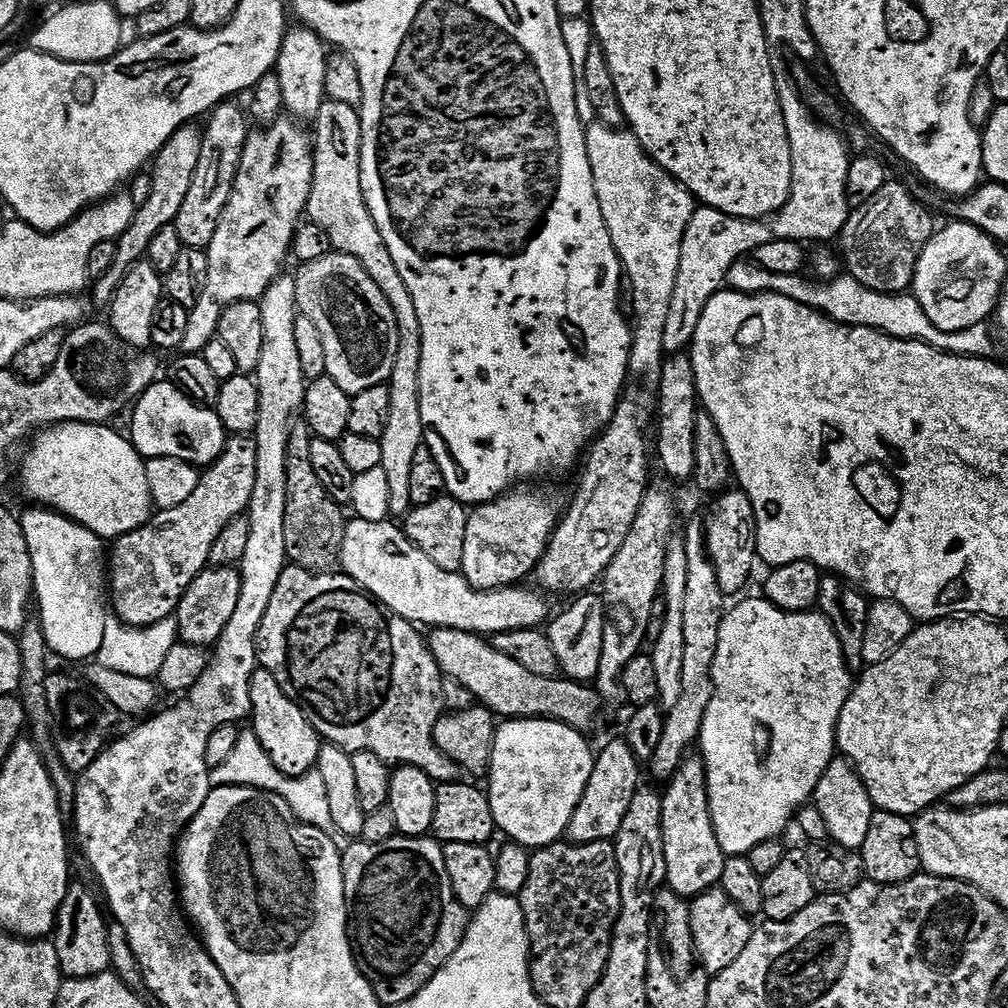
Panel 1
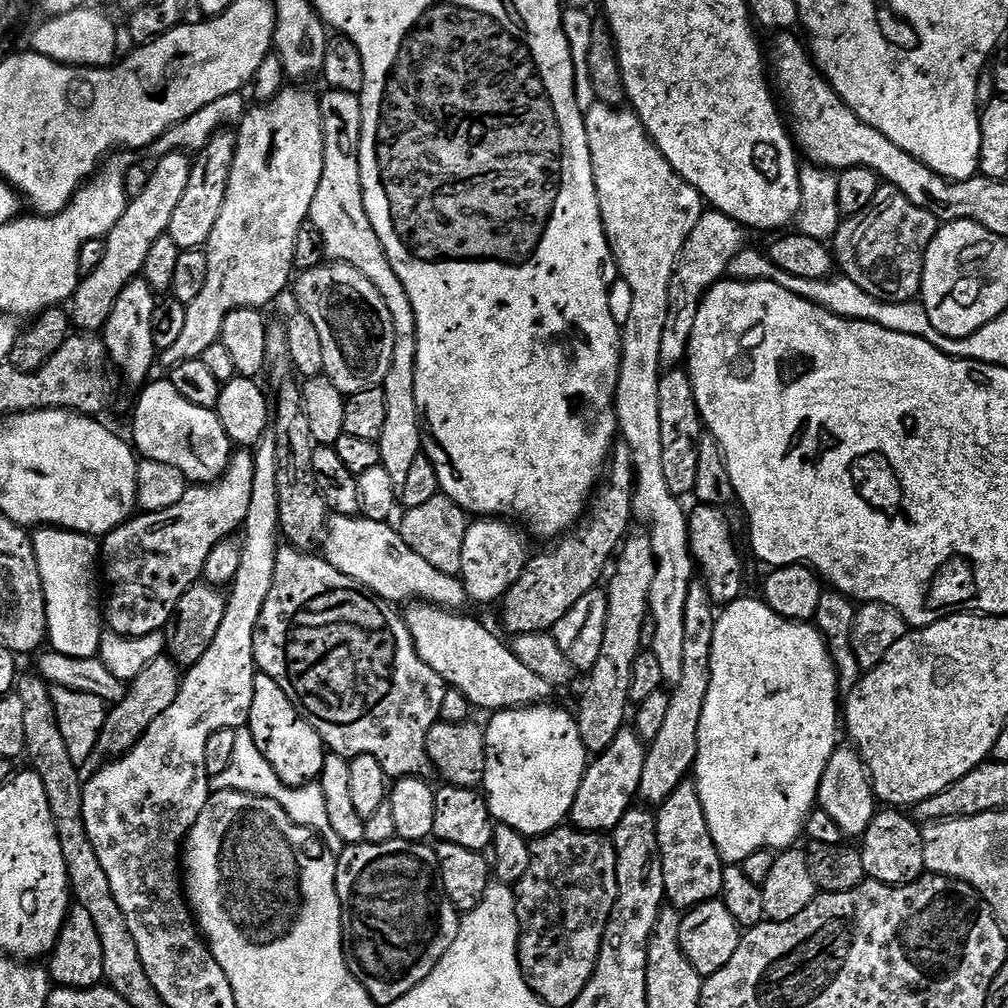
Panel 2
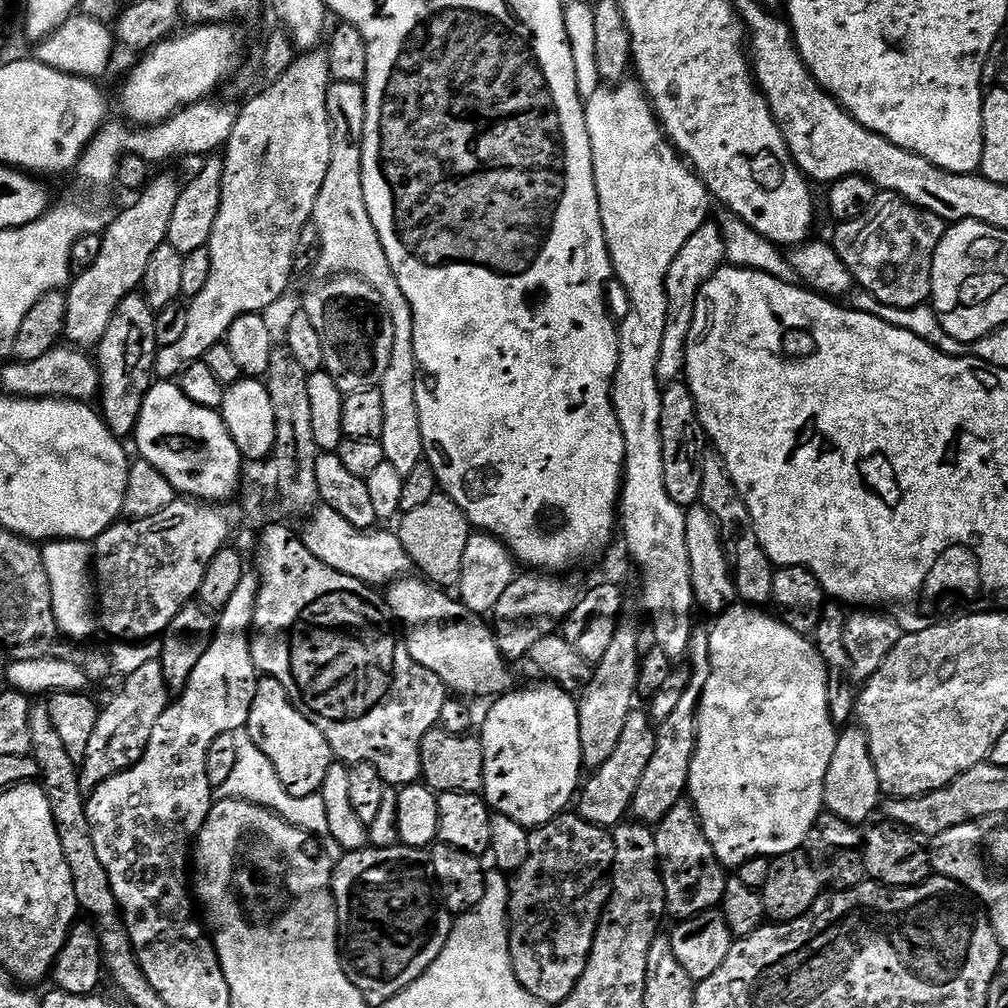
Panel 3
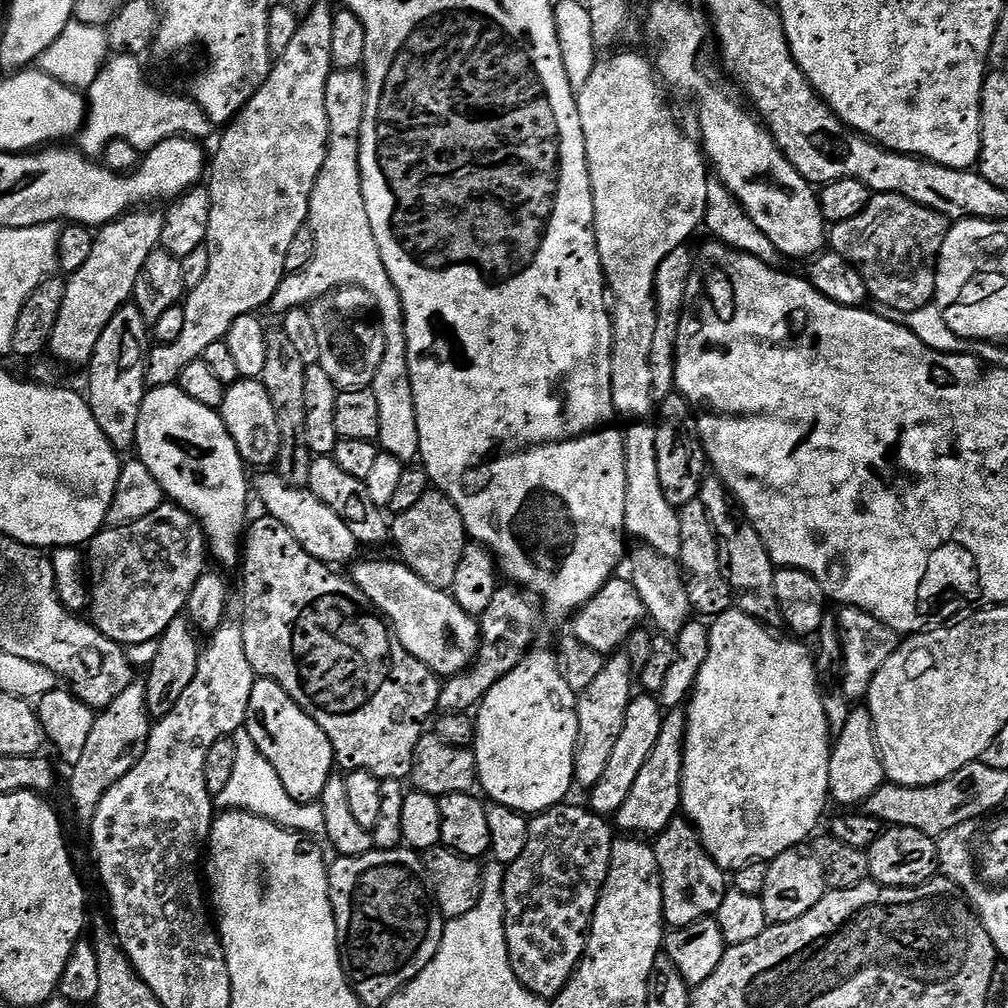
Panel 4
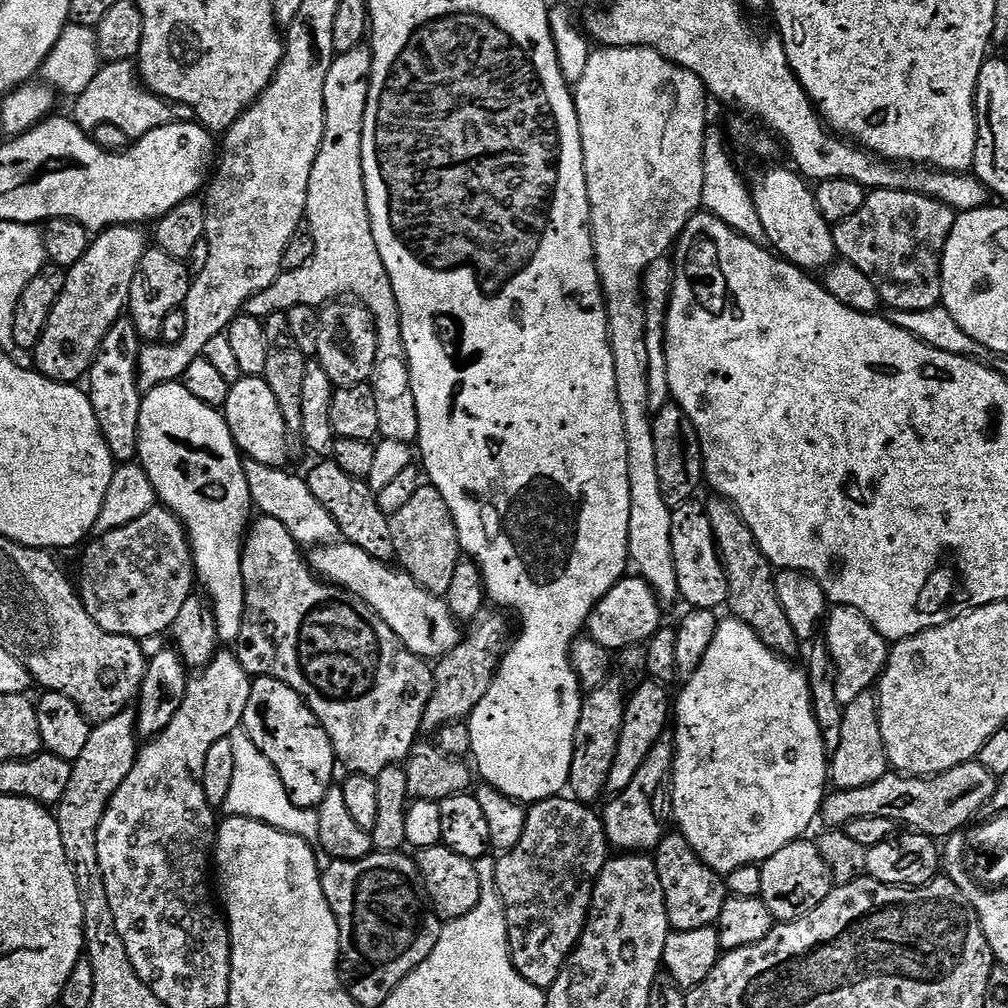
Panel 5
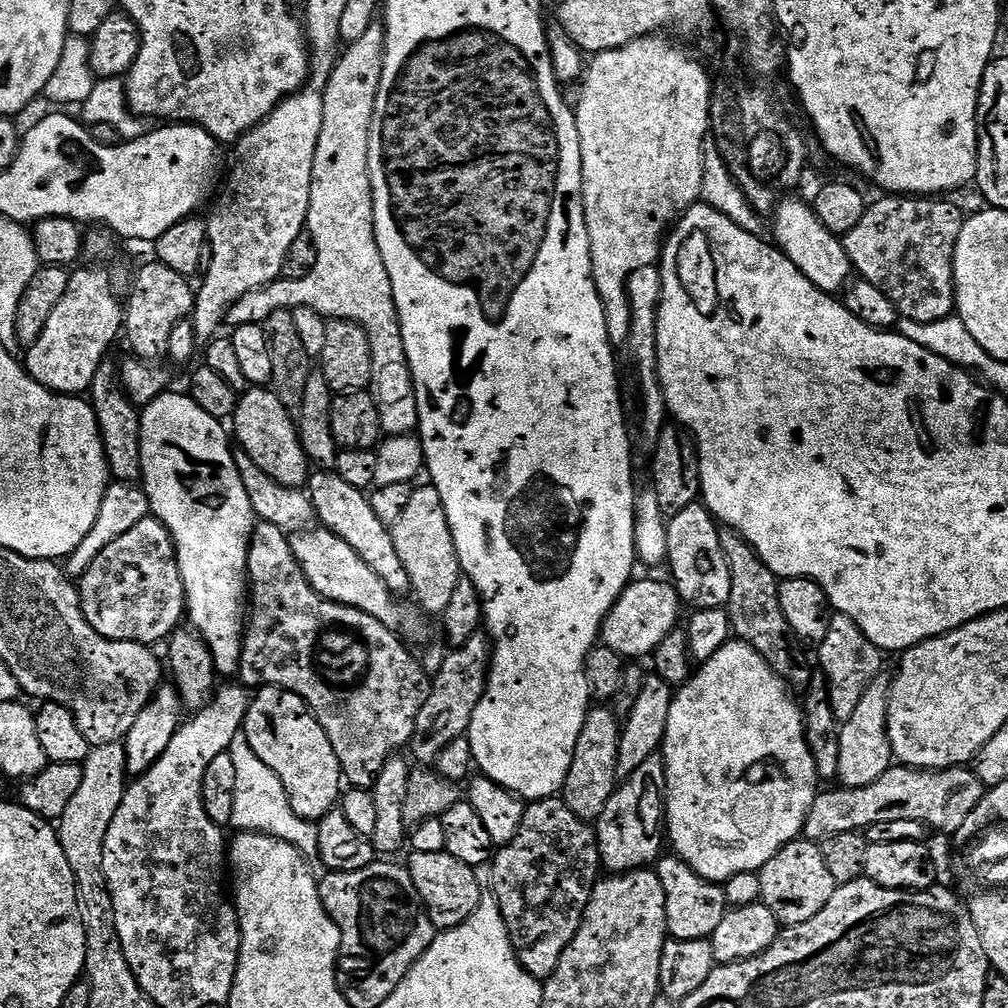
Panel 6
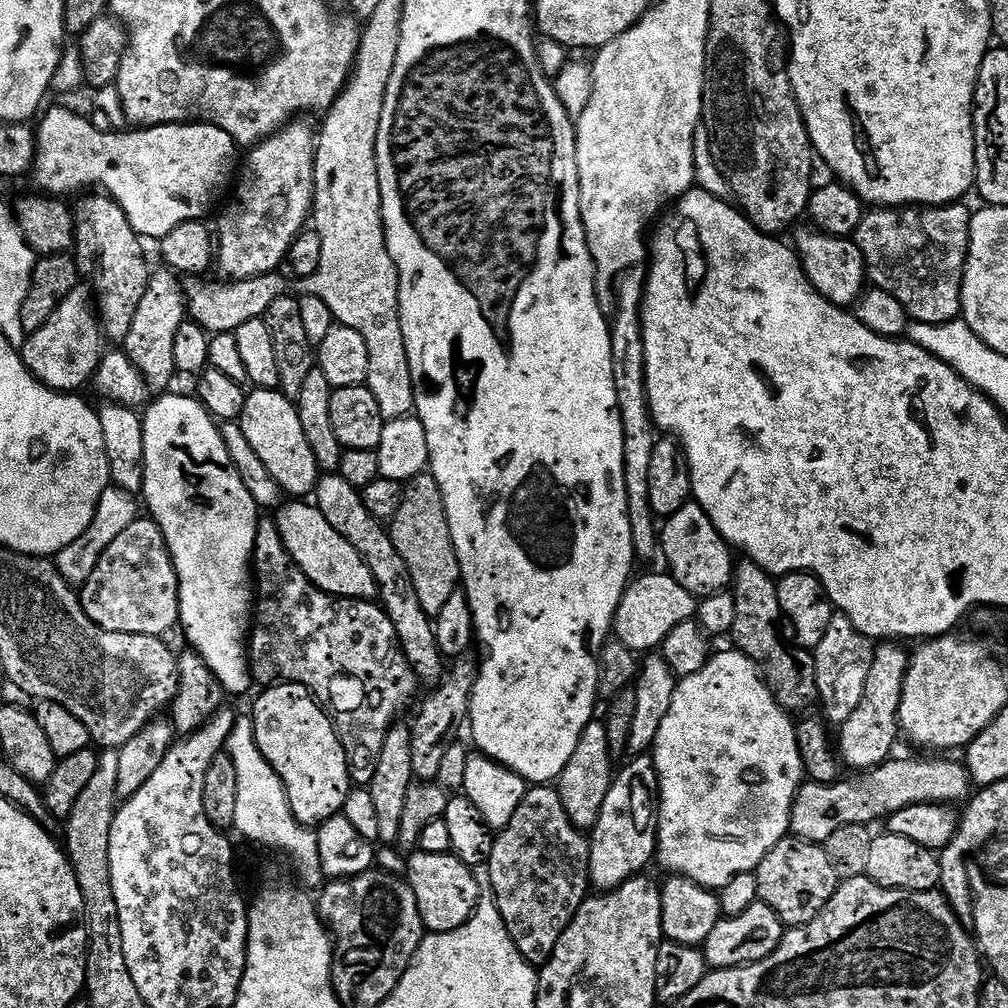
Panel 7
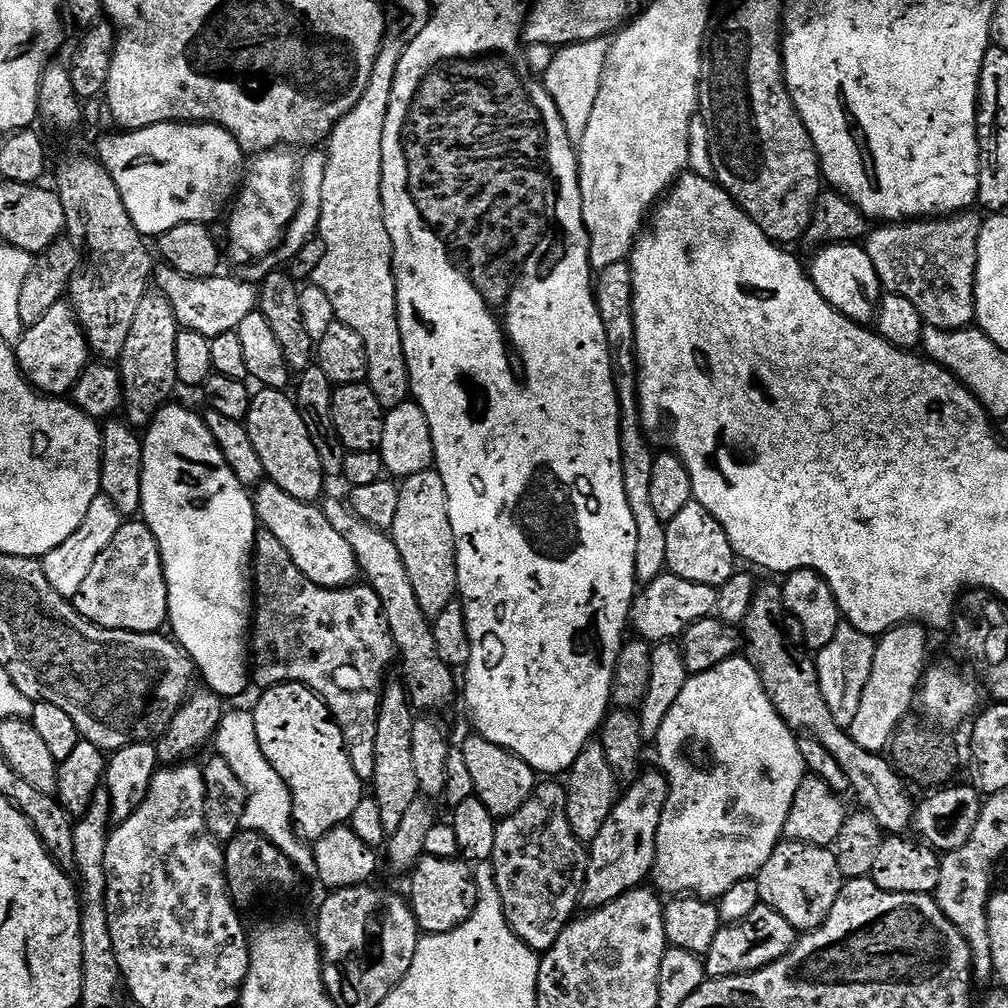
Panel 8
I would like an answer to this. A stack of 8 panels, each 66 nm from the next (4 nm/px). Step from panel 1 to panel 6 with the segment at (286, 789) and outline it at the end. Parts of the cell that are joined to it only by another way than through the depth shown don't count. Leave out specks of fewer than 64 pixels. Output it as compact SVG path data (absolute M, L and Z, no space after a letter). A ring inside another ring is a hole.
M243 734L234 738L230 751L234 758L234 770L238 774L231 827L247 832L264 832L267 836L285 840L293 844L305 860L319 861L318 827L313 821L304 820L303 817L294 814L278 773L266 766L262 758L258 758L258 754L248 745L248 740Z

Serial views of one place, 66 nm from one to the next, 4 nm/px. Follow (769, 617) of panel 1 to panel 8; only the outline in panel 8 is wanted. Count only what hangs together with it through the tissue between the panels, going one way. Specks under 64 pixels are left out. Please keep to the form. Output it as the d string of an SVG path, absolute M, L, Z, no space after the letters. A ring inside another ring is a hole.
M737 654L710 670L689 675L686 686L682 686L682 694L678 694L678 702L670 706L670 714L666 714L666 722L662 722L658 730L654 747L656 747L656 756L660 759L659 771L664 773L668 781L668 797L658 826L656 857L650 877L655 891L660 894L672 892L668 894L695 894L701 898L718 898L726 894L726 890L730 890L734 882L742 882L755 877L762 870L762 866L766 866L766 858L770 858L777 844L781 843L786 818L792 809L796 791L806 778L806 769L804 756L799 753L797 733L789 728L787 722L778 714L778 710L774 710L752 663L745 660L743 655Z

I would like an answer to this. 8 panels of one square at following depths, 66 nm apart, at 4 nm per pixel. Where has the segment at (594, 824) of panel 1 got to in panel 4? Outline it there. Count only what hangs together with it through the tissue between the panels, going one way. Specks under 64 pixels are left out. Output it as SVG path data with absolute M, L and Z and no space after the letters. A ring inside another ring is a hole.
M652 694L633 695L630 706L626 706L626 722L622 722L622 734L618 734L618 742L614 746L614 755L606 766L602 778L587 793L587 807L591 808L598 816L605 818L615 817L616 811L626 802L634 781L642 766L646 766L646 758L654 754L654 746L658 746L658 734L662 731L662 722L666 715L659 699Z

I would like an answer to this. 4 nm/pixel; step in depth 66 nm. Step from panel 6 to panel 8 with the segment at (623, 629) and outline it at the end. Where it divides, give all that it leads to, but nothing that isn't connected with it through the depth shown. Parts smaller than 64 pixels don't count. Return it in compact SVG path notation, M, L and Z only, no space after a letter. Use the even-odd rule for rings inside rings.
M665 574L643 585L642 591L632 601L631 627L636 628L635 635L649 642L672 642L681 635L682 626L692 624L695 620L709 619L716 611L717 589L686 582L682 578Z

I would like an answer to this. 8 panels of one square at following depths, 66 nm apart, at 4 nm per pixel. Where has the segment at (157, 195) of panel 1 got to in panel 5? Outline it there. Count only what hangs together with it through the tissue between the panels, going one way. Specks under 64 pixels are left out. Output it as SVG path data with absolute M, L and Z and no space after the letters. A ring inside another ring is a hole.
M117 226L105 228L100 236L88 245L88 252L74 267L67 269L68 281L50 314L50 322L46 322L46 330L35 346L36 355L35 371L41 372L46 378L56 380L59 384L76 384L87 377L92 368L94 358L98 354L98 346L102 346L102 338L125 315L130 298L130 286L134 282L134 274L142 262L146 251L144 236L139 227Z

